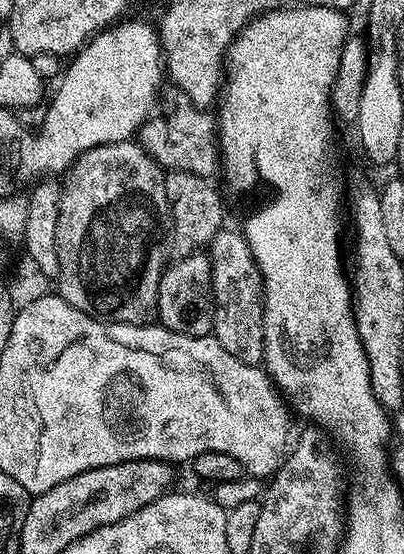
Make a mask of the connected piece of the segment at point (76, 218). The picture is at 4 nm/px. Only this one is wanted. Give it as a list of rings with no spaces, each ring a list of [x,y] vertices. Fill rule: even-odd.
[[[137,141],[113,142],[92,148],[84,152],[70,165],[64,175],[62,185],[62,199],[60,200],[60,220],[56,228],[56,244],[58,245],[58,276],[56,279],[57,293],[72,308],[80,308],[80,312],[90,314],[94,318],[101,318],[104,322],[132,322],[141,319],[141,314],[146,314],[155,309],[158,304],[158,285],[168,265],[168,243],[172,238],[170,228],[170,205],[166,195],[166,174],[157,160],[151,156]]]

